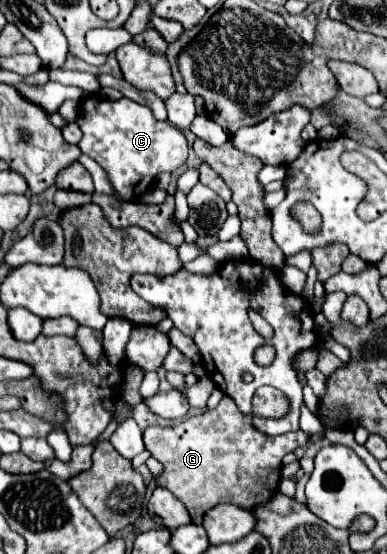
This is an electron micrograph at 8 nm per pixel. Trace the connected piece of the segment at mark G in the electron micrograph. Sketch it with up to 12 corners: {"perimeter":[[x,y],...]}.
{"perimeter":[[224,395],[144,439],[202,525],[274,497],[296,431],[266,437]]}

